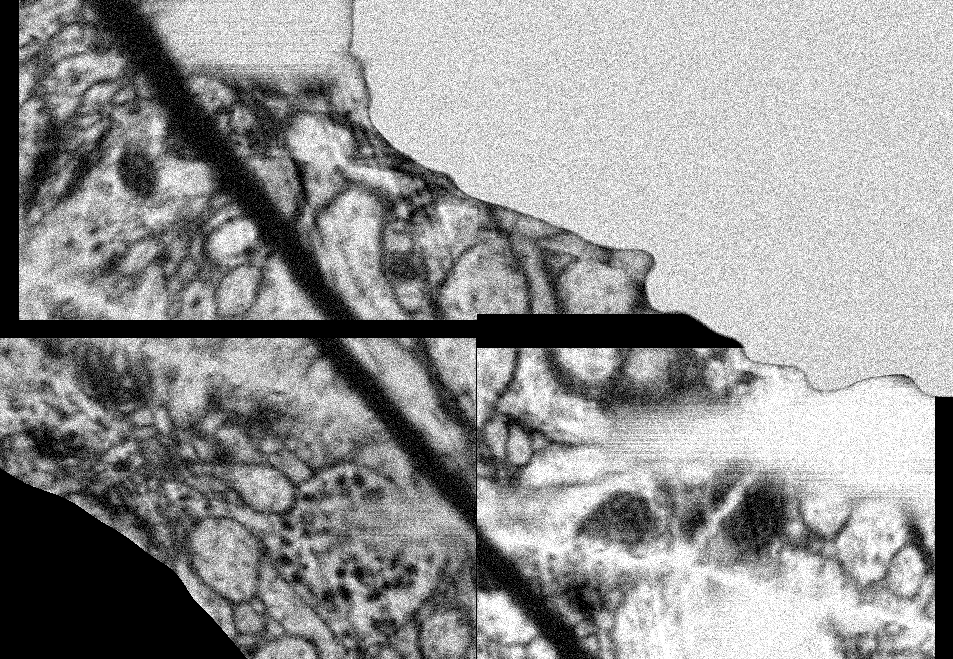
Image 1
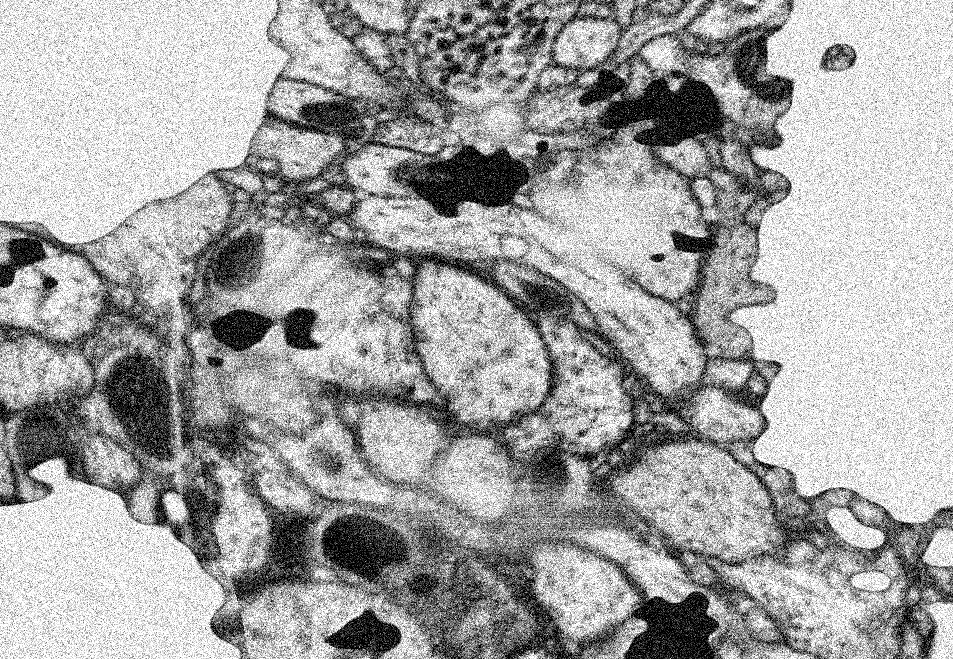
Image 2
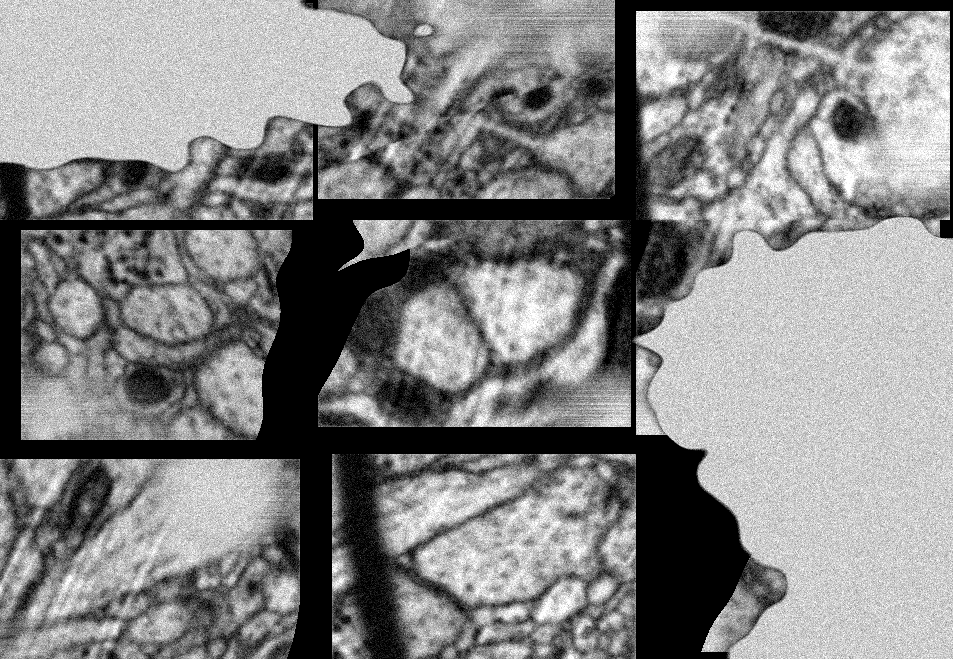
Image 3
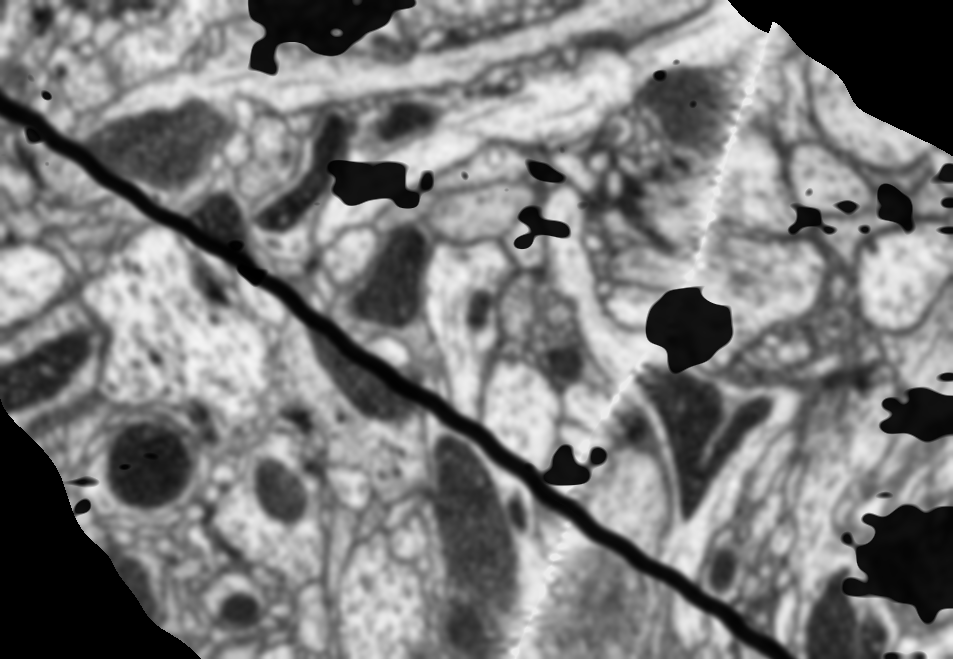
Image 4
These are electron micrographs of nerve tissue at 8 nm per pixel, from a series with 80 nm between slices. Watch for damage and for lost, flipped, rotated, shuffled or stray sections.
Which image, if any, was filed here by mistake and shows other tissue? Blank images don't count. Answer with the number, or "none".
4

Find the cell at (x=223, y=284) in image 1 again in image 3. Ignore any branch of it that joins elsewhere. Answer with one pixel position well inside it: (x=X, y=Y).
(x=563, y=601)

